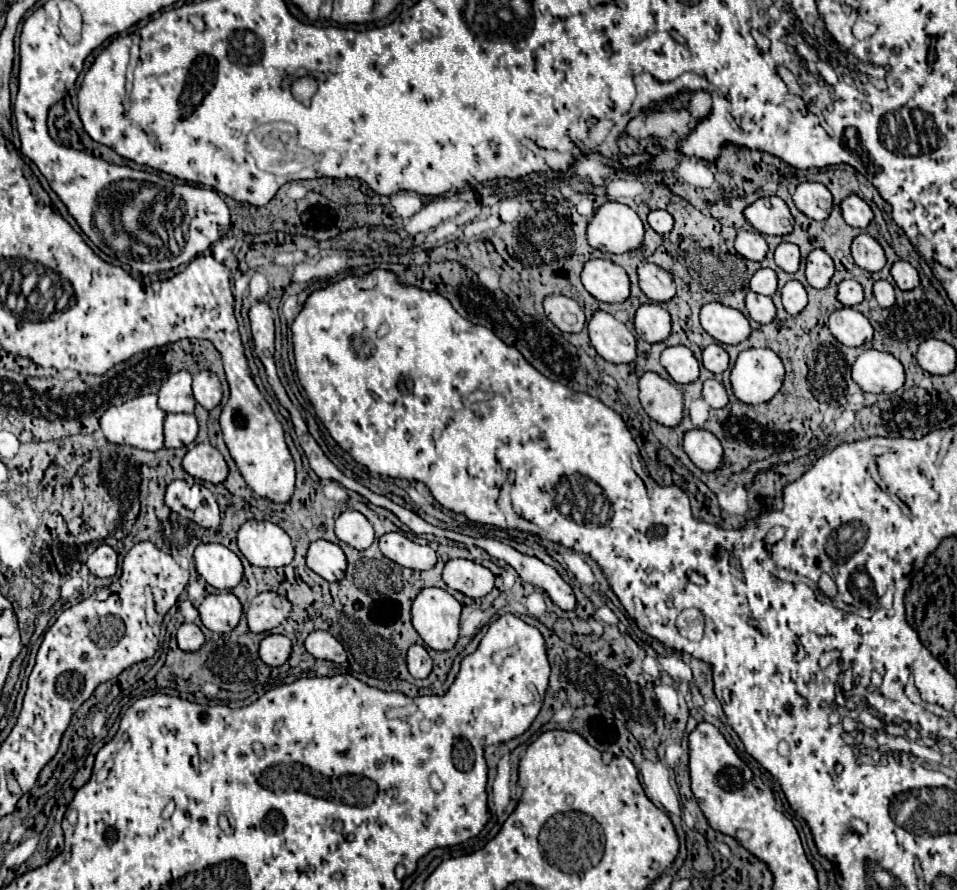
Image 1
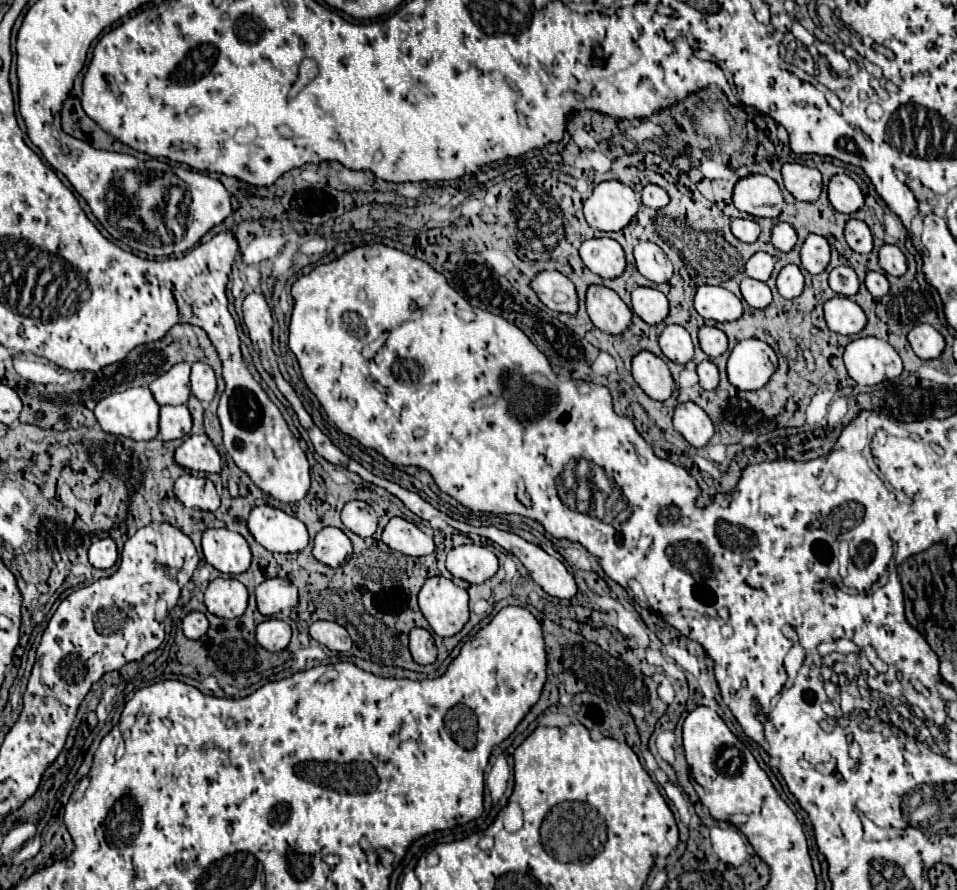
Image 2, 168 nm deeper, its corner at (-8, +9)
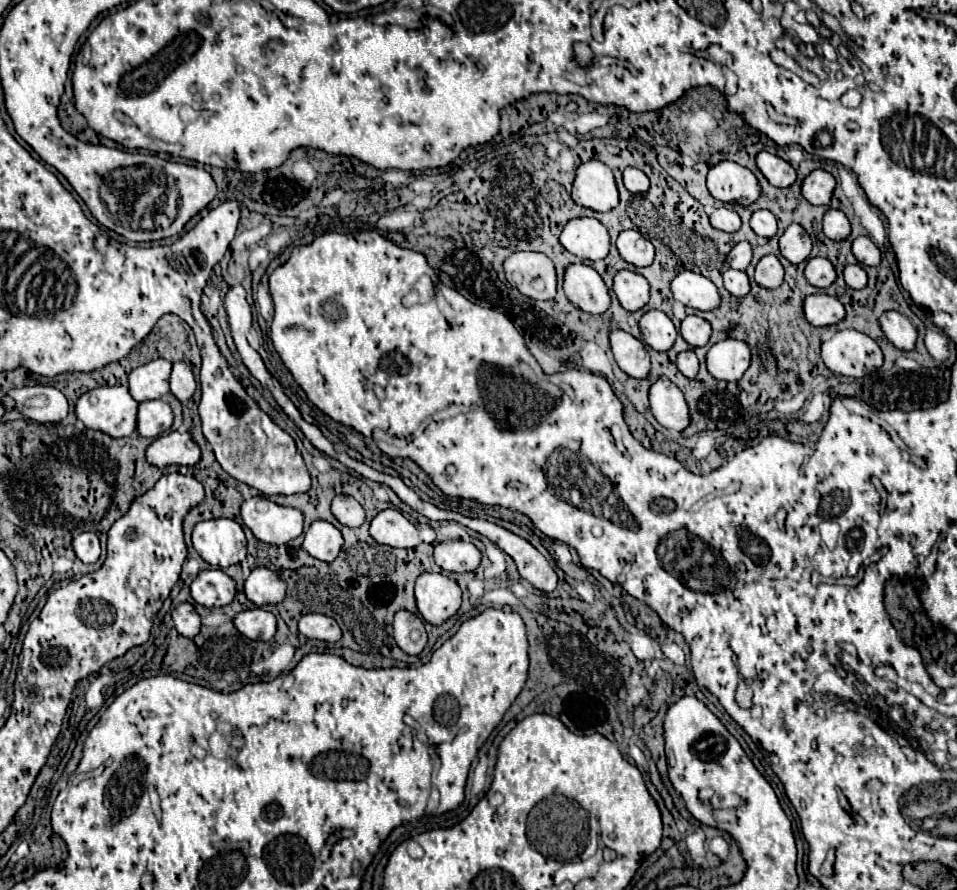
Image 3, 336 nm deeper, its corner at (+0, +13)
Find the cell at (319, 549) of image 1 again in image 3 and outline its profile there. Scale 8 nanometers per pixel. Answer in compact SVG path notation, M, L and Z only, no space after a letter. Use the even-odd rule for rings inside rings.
M314 521L304 535L304 549L326 563L332 563L342 549L342 533L328 521Z

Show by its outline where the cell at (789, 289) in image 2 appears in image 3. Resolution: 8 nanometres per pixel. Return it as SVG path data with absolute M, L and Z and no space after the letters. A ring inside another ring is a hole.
M764 255L756 265L754 281L766 289L778 289L784 283L784 267L778 257Z

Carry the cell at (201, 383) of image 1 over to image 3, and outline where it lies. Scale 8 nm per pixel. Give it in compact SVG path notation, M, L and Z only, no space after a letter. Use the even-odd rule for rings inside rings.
M176 361L172 375L170 375L170 393L174 393L182 403L192 399L196 391L196 377L188 363Z

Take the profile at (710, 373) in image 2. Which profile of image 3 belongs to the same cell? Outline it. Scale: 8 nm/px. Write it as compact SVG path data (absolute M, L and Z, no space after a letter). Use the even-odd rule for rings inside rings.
M684 351L684 353L680 353L678 359L676 359L676 365L678 365L680 373L686 375L688 379L694 379L694 377L698 375L698 365L700 365L700 363L698 363L698 357L696 357L694 351Z

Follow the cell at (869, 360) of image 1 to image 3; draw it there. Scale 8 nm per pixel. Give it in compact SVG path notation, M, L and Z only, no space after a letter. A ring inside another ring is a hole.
M856 329L838 331L830 341L824 341L822 359L832 373L850 379L874 373L884 363L880 345Z

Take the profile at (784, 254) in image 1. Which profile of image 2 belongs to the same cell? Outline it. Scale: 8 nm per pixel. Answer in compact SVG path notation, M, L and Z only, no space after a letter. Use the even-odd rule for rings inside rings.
M776 223L772 227L772 245L780 251L790 251L796 243L796 231L788 223Z

